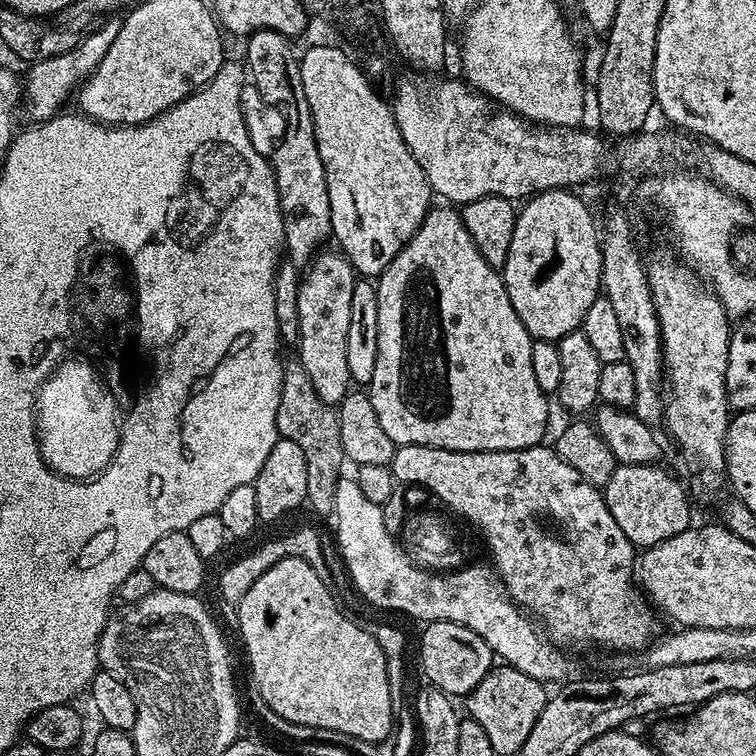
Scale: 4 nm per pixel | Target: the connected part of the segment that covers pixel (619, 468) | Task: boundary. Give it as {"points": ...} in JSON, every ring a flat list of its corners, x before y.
{"points":[[617,463,614,474,610,474,608,481,602,485,604,501,610,514,614,514,614,522,618,522,622,534,626,534,628,541,640,550,666,542,690,526,688,496,683,486,660,467,659,463]]}

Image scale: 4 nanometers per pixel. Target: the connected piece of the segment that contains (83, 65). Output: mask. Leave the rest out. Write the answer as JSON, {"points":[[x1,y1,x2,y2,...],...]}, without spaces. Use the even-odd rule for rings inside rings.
{"points":[[108,18,101,24,104,24,101,28,99,26,93,27,87,34,81,35,75,46,66,50,66,54,35,61,29,67,32,69,22,76,22,112,29,116,29,121,50,120,57,115,63,109,60,107,67,102,68,95,71,92,73,95,87,80,88,75,96,69,98,62,102,62,102,58,106,58,106,50,110,50,114,38,118,38,120,20]]}

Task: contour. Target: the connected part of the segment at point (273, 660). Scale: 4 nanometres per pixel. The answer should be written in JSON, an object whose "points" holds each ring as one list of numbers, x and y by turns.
{"points":[[282,558,282,562,270,566,270,570,246,590,246,598,240,600,235,612,244,648,248,651,252,680,260,691,259,699,264,700,274,714,295,724,338,730,338,734,350,734,350,738,378,744,394,732,386,658,375,635,344,616,324,583,325,577,314,574,302,558]]}

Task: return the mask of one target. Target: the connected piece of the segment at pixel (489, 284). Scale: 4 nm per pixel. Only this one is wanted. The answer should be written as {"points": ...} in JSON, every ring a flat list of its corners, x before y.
{"points":[[433,206,429,208,424,224,416,231,414,238,410,238,410,242,406,242,406,246,396,255,394,262,390,262,390,266,386,266,386,270,380,273,375,281,376,293,378,294,378,363,374,366,374,378,372,383,367,385,366,391,374,402,374,414,378,414,378,422,382,422,382,430,386,430,386,434,390,434,390,438,397,446,401,444,421,444,422,446,430,446,431,448,441,448,442,450,454,450,455,452,501,452,502,450,522,450,523,448,534,448,541,443,540,440,544,436,544,431,548,428,548,400,549,397,542,390,542,386,538,386,538,381,534,379,534,369,530,362,530,350,532,349,532,336,526,330,526,326,522,326,522,318,518,318,518,314,514,314,514,306,510,302,510,294,506,294,506,286,504,285,504,277,497,269,490,266,490,262,486,262,486,258,482,258,482,254,478,250,478,246,474,246,474,242,470,238,470,234,464,225,464,217,455,207,452,206]]}

